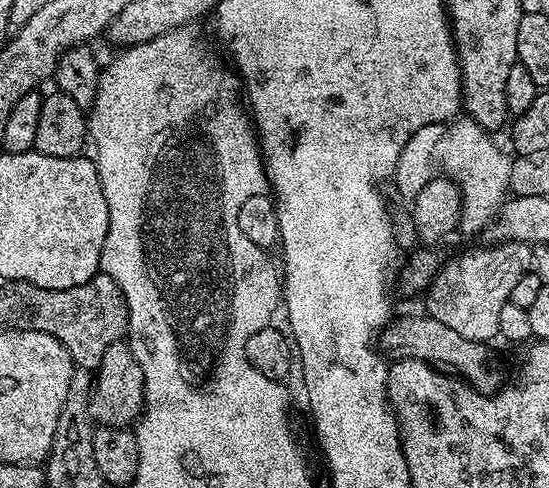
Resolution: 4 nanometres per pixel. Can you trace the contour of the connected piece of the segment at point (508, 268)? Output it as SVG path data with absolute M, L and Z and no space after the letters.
M513 240L492 242L489 248L472 248L452 261L441 263L423 297L427 315L450 326L467 340L492 342L499 337L499 318L502 306L510 298L510 290L522 279L522 274L532 271L533 245L519 244Z

